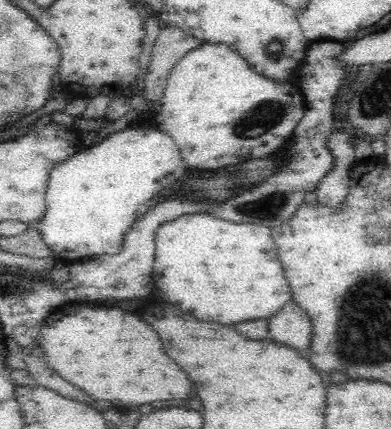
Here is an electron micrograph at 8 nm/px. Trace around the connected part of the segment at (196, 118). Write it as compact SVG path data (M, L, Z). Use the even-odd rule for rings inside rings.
M205 42L188 51L173 67L163 99L149 108L153 127L157 125L160 131L173 137L189 169L219 169L237 165L239 161L267 157L288 143L306 110L300 87L298 73L287 81L275 81L255 73L239 53L229 49L229 45ZM247 107L249 133L229 123L235 113L243 113Z

